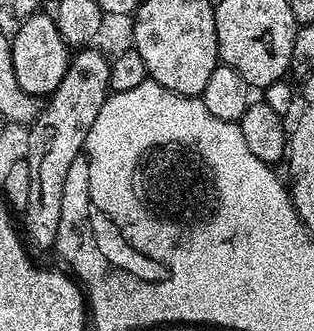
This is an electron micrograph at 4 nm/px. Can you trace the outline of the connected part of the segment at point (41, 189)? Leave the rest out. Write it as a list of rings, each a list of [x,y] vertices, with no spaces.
[[[86,47],[74,52],[67,67],[67,75],[63,75],[63,83],[55,87],[37,118],[28,126],[27,160],[31,171],[31,187],[28,188],[27,207],[23,210],[23,233],[28,244],[33,244],[37,249],[52,250],[56,246],[59,215],[63,213],[63,183],[67,183],[67,171],[71,171],[71,163],[75,163],[80,155],[87,131],[91,131],[95,118],[111,92],[109,63],[110,58],[104,57],[97,47]]]

